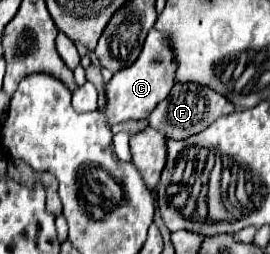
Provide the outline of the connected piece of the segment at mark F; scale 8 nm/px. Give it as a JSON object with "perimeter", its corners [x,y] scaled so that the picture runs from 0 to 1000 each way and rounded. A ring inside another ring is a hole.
{"perimeter":[[[648,331],[626,362],[626,378],[581,409],[581,425],[559,441],[552,457],[552,488],[589,512],[604,535],[641,543],[641,551],[685,551],[715,528],[737,528],[744,512],[759,512],[781,480],[796,480],[811,457],[826,449],[856,449],[870,433],[870,417],[819,370],[789,362],[767,339],[737,339],[737,331]]]}

